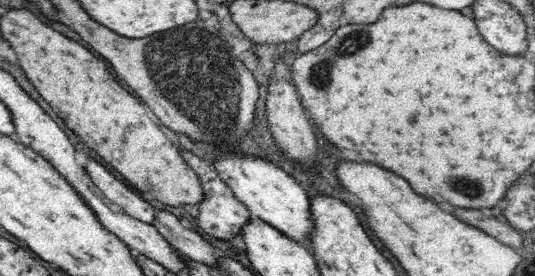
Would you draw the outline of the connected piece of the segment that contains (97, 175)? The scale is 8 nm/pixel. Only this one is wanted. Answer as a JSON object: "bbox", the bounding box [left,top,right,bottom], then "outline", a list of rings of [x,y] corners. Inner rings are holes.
{"bbox":[85,157,156,224],"outline":[[[90,157],[87,159],[85,170],[106,197],[122,207],[126,214],[146,224],[154,224],[156,209],[124,181],[118,180],[113,173]]]}

